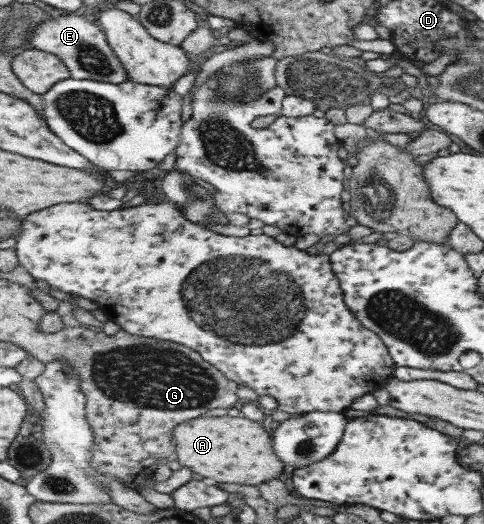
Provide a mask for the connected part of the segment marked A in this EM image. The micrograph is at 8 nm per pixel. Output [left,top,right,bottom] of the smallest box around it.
[174,416,284,485]

